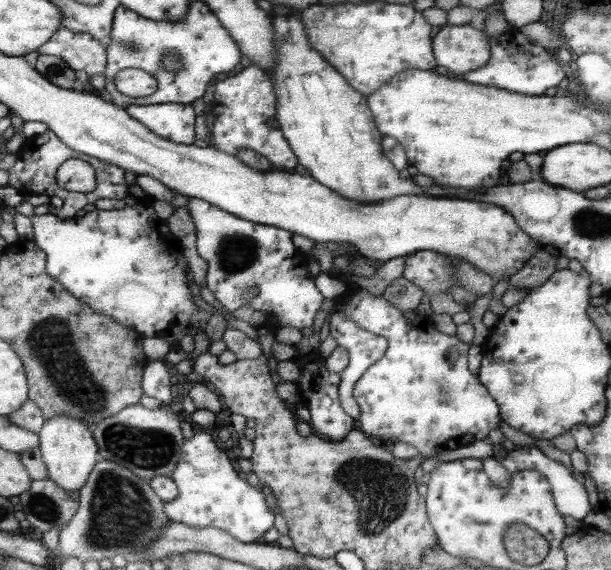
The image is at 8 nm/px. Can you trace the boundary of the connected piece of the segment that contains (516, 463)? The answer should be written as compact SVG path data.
M517 447L513 453L507 451L507 457L501 459L501 463L509 473L533 469L547 477L551 483L555 507L559 507L559 515L569 515L575 521L583 521L591 511L585 487L575 481L561 463L545 457L545 453L541 453L537 447Z

